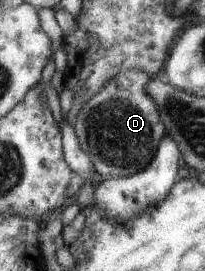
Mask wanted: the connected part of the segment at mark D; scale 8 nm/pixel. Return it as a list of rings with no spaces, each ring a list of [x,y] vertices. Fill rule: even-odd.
[[[130,69],[111,79],[78,114],[74,130],[80,146],[93,162],[98,175],[107,179],[128,177],[144,170],[161,145],[167,126],[156,99],[149,93],[152,77],[143,70]]]

